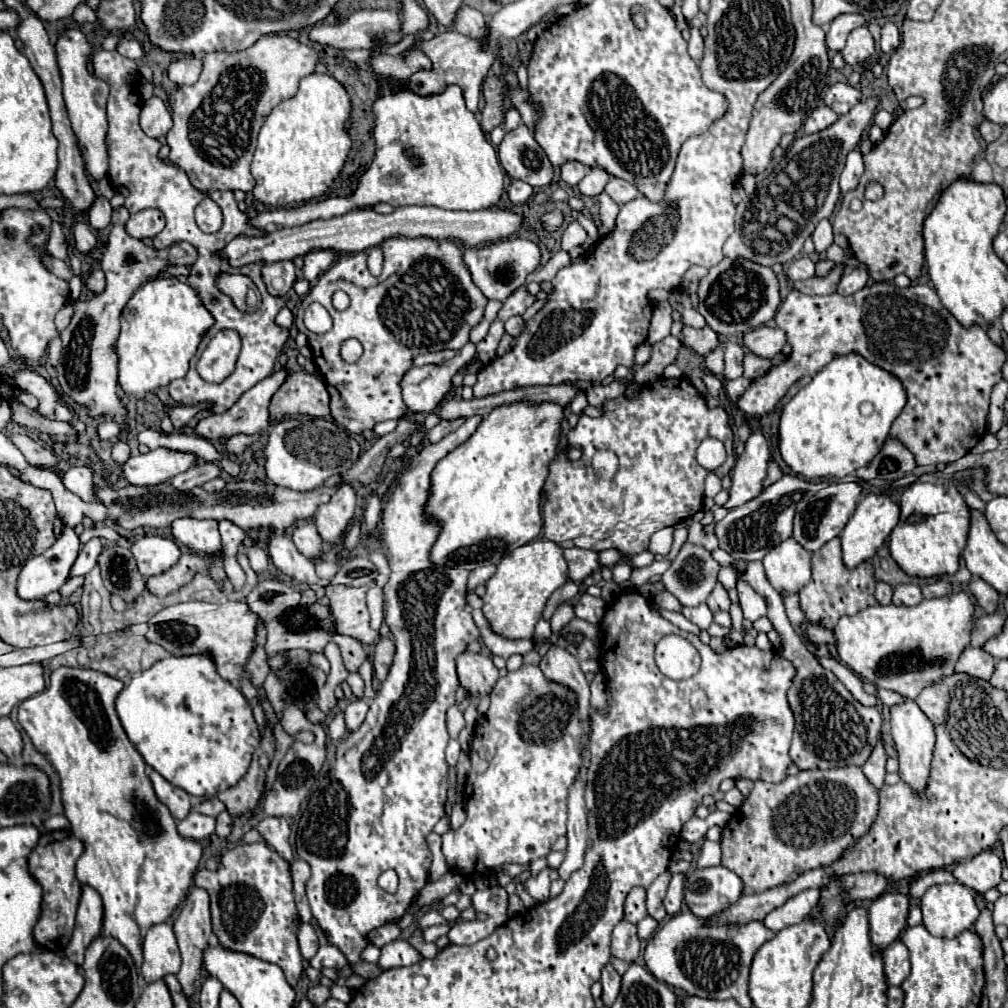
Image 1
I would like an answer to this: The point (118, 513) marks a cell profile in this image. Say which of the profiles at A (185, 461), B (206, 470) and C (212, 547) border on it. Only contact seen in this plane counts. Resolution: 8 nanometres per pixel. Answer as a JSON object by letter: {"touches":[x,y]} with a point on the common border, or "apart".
{"A":{"touches":[149,485]},"B":{"touches":[182,491]},"C":{"touches":[194,518]}}

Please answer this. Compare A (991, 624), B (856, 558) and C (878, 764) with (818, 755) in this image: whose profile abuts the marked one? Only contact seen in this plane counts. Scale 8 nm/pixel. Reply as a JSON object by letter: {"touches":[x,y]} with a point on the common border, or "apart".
{"A":"apart","B":"apart","C":{"touches":[871,752]}}

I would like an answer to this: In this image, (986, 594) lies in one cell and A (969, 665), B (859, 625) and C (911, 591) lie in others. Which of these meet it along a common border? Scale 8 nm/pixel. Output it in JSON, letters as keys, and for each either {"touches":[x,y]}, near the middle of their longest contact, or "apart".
{"A":"apart","B":{"touches":[972,597]},"C":"apart"}

